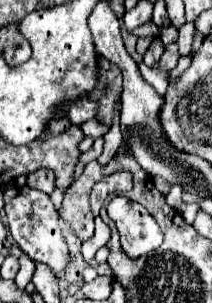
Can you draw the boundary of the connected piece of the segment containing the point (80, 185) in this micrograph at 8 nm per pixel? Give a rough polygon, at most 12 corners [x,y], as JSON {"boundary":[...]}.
{"boundary":[[90,161],[68,187],[60,219],[84,243],[94,235],[88,193],[114,161]]}

